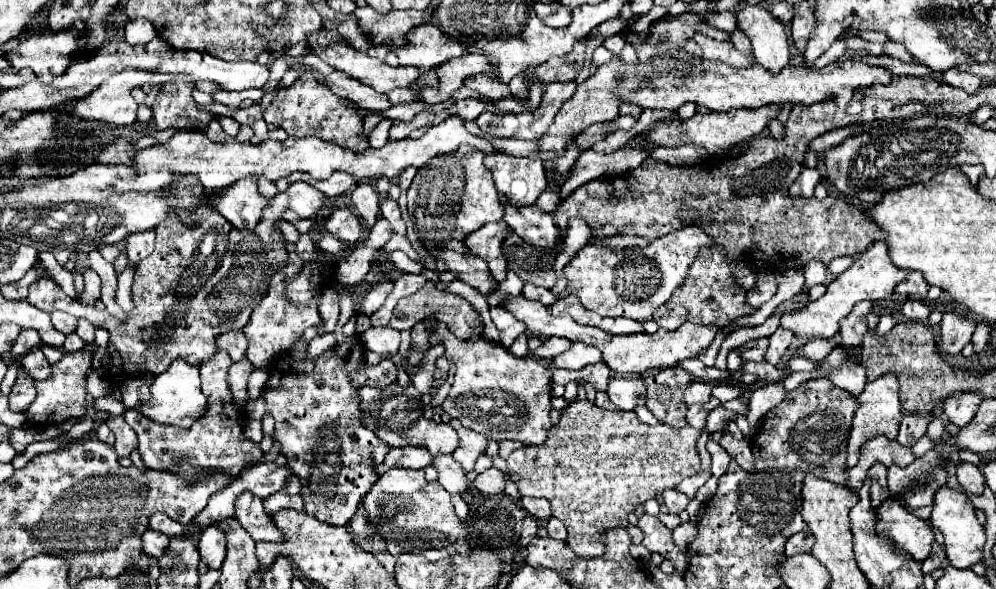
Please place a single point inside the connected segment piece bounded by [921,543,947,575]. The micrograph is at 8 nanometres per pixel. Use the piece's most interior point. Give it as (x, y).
(937, 558)

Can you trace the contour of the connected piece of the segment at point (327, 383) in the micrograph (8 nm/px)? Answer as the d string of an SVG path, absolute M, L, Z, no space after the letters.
M299 337L287 349L287 353L271 361L269 379L263 387L265 411L275 419L273 439L281 445L281 455L287 457L287 467L301 481L301 497L305 501L305 513L329 525L347 525L347 521L355 515L359 501L365 497L371 485L379 479L377 467L385 461L385 455L391 449L371 429L367 429L363 419L359 417L359 411L361 411L359 389L361 387L385 389L397 379L397 367L391 361L369 365L365 361L365 351L359 341L339 343L323 351L319 357L309 357L307 347L309 347L307 341Z

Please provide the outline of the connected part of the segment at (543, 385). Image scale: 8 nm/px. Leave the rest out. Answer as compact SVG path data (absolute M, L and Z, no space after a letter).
M421 321L411 329L411 355L409 363L419 363L423 355L433 347L429 339L433 335L447 335L443 339L445 355L457 365L451 391L443 401L441 409L461 421L463 427L473 429L477 433L487 435L489 439L503 441L521 441L523 445L543 445L551 421L551 371L537 361L519 359L511 355L501 345L485 339L485 337L471 337L467 341L457 339L455 335L447 333L447 325L437 323L433 331L427 329L427 323Z

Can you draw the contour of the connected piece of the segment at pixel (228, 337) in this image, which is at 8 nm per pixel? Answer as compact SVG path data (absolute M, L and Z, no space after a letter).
M229 331L229 333L221 333L217 339L217 349L219 351L227 351L233 359L233 363L241 361L247 357L247 337L243 331Z

